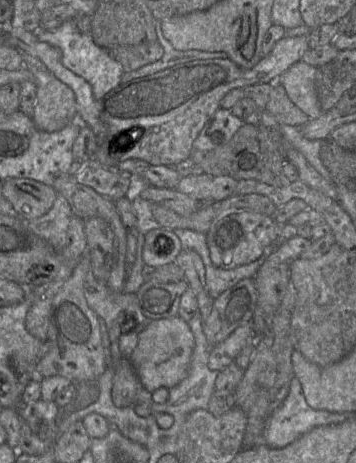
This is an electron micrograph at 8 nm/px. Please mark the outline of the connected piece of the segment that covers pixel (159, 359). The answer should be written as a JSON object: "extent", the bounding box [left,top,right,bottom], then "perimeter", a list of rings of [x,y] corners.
{"extent":[130,316,194,392],"perimeter":[[[175,316],[149,320],[138,335],[130,361],[141,384],[150,392],[161,387],[170,389],[187,377],[194,346],[194,335],[182,318]]]}

